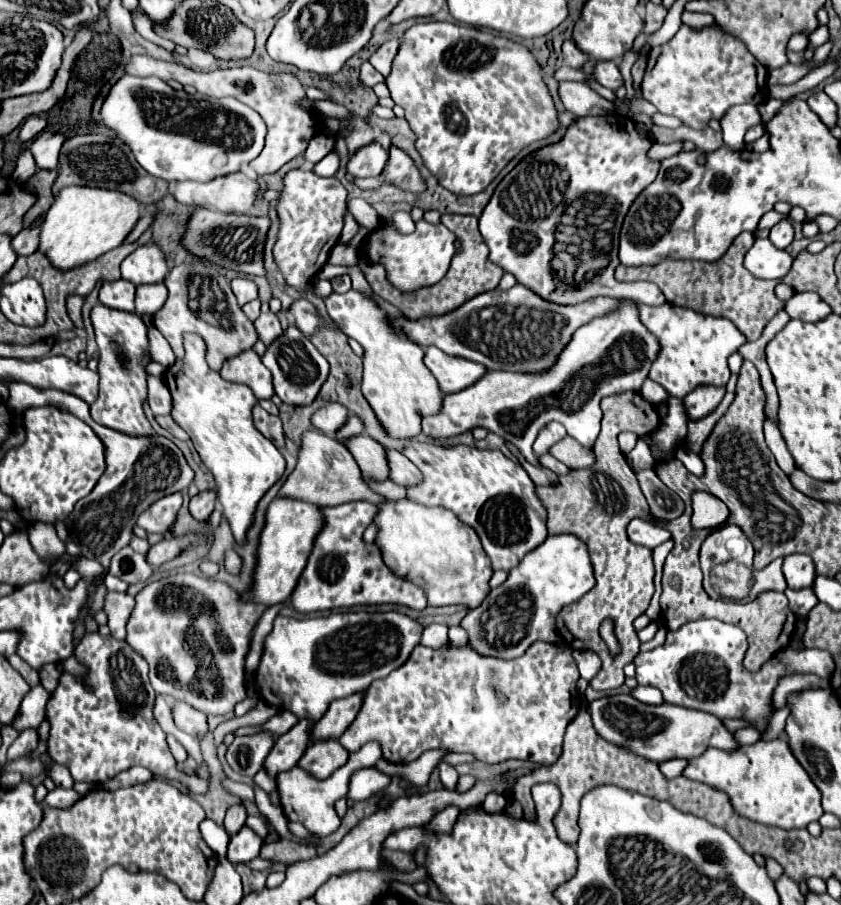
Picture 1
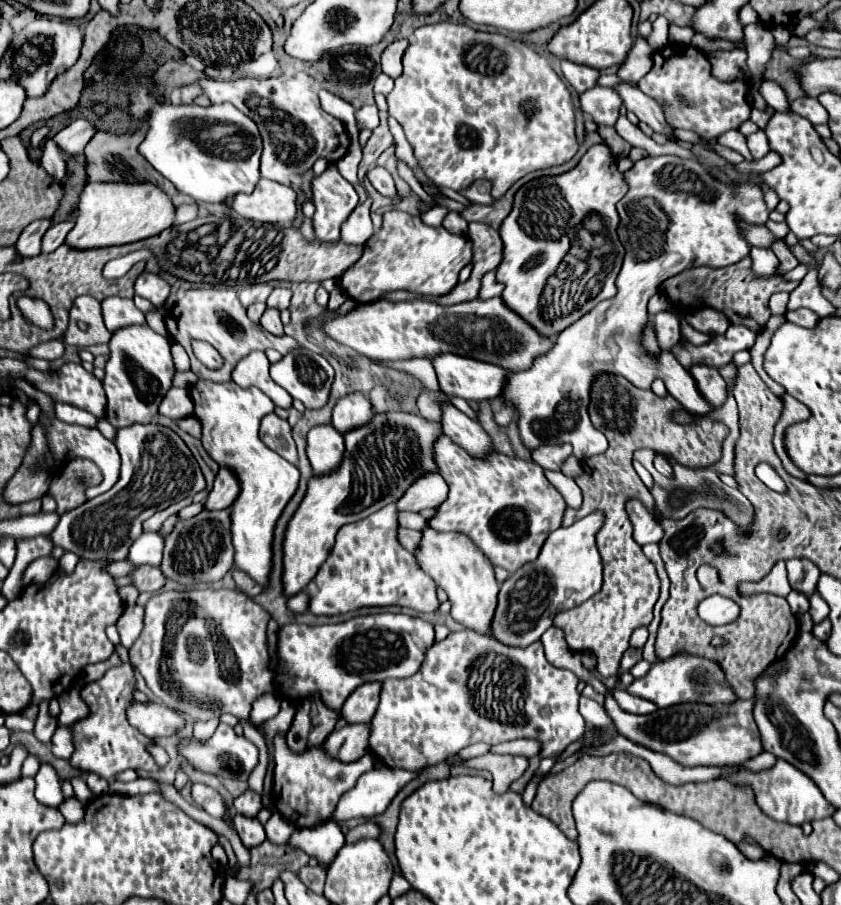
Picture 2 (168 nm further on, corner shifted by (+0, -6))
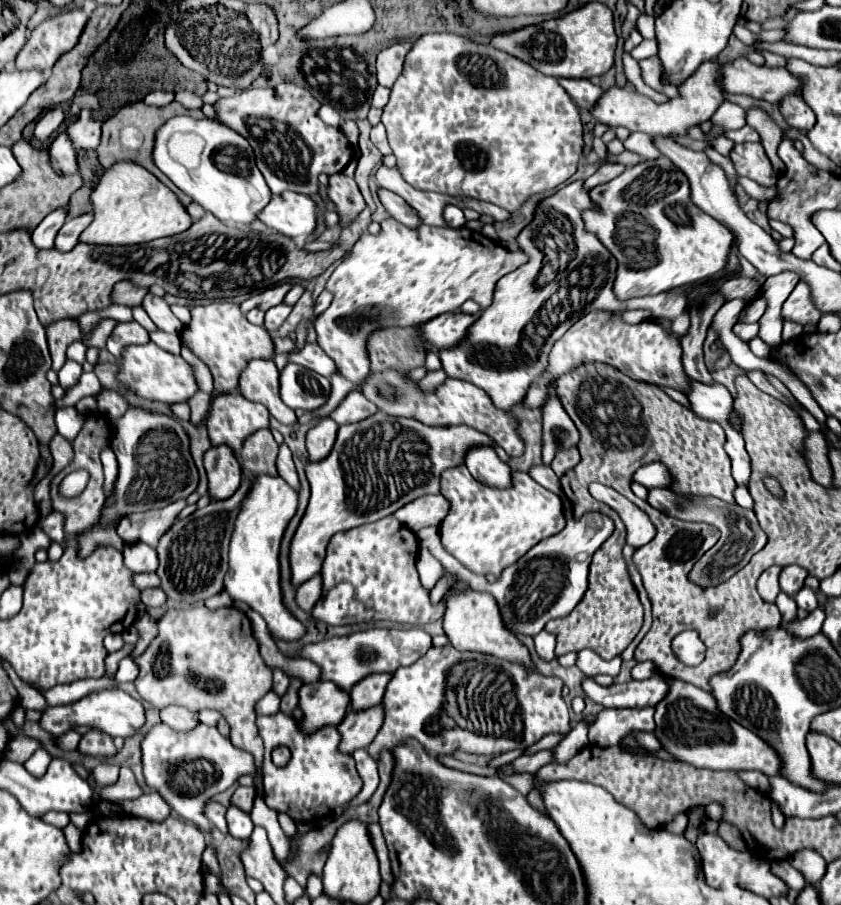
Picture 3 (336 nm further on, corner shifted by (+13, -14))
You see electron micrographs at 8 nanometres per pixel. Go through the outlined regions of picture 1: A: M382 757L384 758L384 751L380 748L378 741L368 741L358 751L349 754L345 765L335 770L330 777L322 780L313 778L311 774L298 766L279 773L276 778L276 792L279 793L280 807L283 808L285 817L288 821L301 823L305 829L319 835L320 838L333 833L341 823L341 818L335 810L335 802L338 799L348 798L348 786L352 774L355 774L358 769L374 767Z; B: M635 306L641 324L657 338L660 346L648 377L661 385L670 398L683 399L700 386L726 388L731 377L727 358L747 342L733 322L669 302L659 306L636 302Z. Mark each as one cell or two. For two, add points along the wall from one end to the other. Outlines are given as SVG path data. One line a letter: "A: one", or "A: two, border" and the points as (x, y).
A: one
B: one

